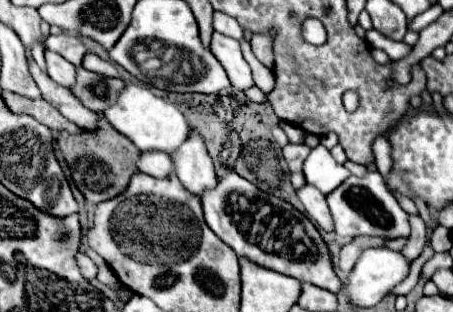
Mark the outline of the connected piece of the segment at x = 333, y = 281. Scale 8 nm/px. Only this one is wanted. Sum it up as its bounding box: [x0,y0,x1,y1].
[203,174,343,292]

